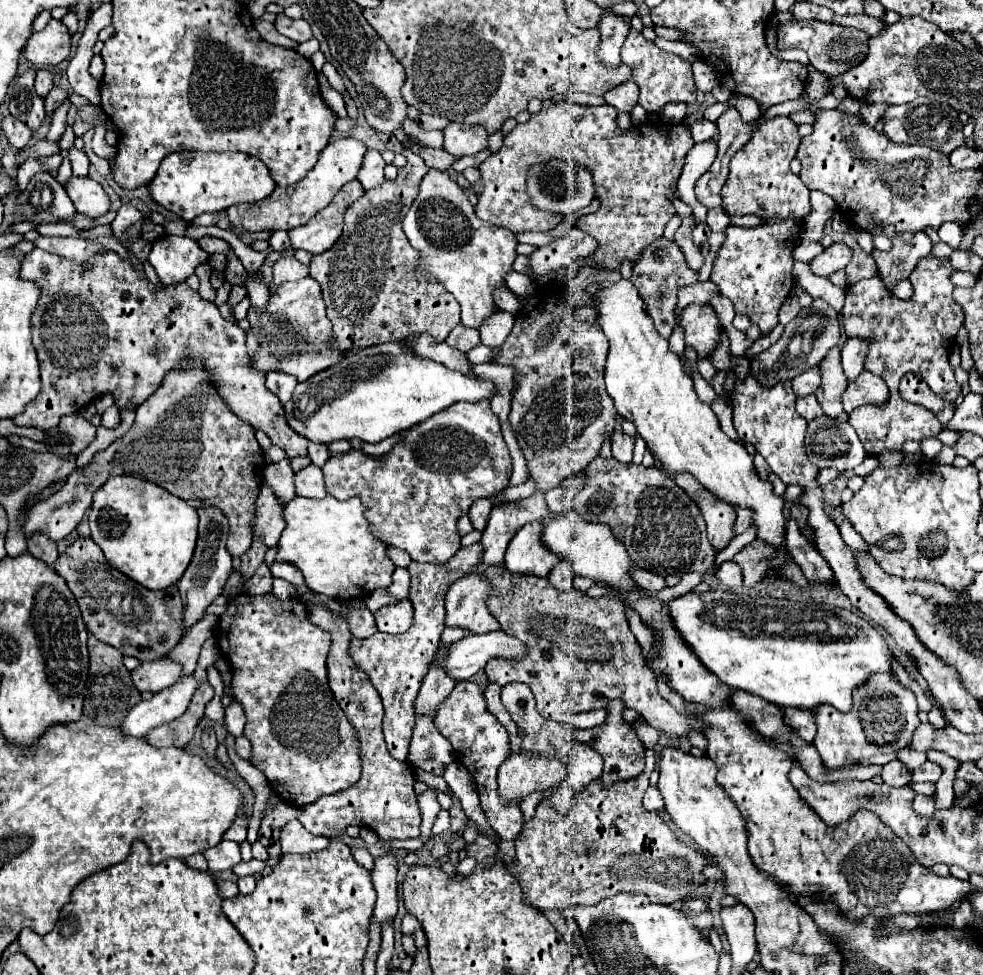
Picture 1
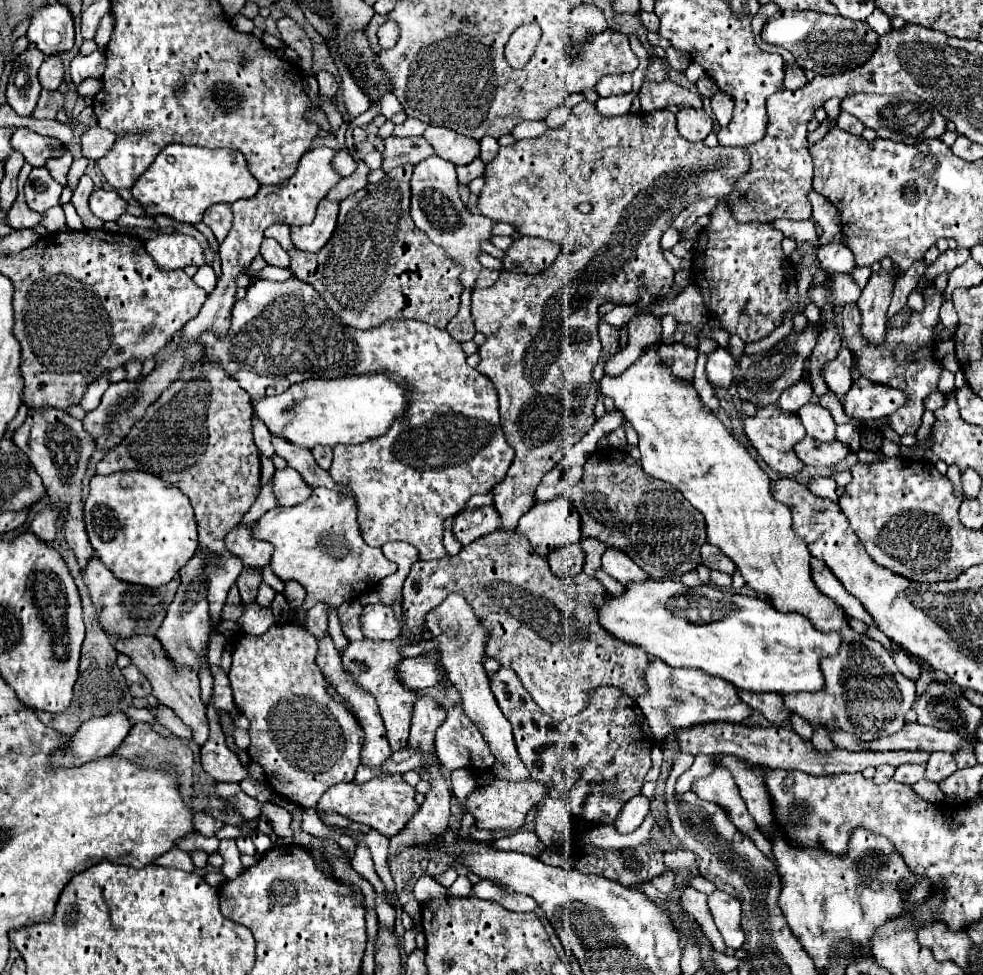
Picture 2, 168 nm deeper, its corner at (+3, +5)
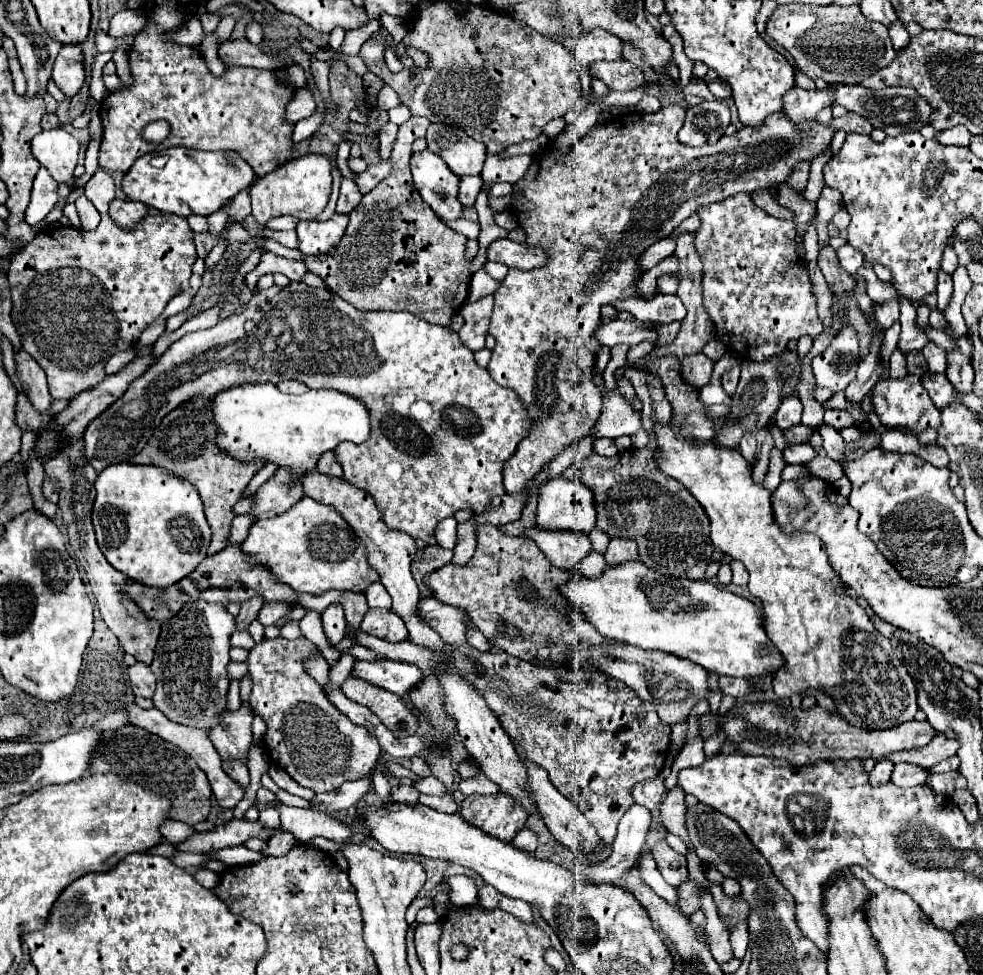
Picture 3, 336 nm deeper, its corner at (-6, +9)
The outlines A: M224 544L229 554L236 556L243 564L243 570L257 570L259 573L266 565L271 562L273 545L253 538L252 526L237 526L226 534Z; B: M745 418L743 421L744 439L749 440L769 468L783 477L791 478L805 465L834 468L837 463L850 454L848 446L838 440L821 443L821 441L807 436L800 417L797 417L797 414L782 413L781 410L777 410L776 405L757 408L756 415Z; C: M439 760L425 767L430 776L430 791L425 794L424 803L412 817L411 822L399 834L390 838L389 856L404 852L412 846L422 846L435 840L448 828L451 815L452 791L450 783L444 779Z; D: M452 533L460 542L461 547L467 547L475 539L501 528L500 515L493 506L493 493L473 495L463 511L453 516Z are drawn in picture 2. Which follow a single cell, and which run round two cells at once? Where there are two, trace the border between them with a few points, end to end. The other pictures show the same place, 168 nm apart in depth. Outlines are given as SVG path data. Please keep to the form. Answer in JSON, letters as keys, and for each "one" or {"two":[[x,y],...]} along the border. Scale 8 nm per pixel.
{"A":"one","B":{"two":[[806,436],[793,447],[793,453],[804,465]]},"C":"one","D":{"two":[[492,504],[478,506],[464,509]]}}

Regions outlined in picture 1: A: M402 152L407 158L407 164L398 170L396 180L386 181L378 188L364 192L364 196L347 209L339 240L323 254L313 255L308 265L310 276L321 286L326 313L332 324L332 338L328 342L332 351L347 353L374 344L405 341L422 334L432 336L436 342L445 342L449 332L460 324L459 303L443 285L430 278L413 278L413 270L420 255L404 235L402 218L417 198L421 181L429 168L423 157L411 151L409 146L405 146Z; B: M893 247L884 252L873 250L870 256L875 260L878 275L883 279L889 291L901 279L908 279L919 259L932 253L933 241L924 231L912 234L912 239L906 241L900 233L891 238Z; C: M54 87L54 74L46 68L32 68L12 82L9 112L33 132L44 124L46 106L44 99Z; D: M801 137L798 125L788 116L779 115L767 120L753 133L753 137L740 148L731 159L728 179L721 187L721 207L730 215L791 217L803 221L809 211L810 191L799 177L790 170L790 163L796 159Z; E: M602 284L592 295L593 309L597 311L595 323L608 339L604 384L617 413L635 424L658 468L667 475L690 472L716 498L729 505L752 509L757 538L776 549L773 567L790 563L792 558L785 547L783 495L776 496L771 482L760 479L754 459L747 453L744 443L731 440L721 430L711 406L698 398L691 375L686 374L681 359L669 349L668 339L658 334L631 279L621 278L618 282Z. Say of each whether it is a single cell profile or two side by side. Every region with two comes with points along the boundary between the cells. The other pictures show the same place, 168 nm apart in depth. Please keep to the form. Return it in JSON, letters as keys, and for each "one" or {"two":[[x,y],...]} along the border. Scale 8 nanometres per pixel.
{"A":"one","B":"one","C":{"two":[[37,68],[33,78],[33,89],[44,98]]},"D":"one","E":"one"}

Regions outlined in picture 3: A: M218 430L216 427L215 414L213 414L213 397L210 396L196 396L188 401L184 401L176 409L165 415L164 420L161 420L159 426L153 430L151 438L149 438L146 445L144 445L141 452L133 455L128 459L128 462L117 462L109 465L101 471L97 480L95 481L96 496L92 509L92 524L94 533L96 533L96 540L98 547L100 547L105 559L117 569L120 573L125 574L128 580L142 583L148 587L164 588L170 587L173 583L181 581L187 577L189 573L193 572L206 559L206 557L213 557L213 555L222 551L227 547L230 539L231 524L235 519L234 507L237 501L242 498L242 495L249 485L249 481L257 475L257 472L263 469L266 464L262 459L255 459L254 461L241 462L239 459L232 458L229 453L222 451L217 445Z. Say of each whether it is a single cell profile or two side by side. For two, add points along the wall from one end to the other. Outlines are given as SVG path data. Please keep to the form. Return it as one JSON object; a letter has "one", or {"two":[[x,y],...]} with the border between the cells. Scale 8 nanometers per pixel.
{"A":{"two":[[128,462],[160,466],[194,486],[211,532],[206,549],[208,555]]}}

